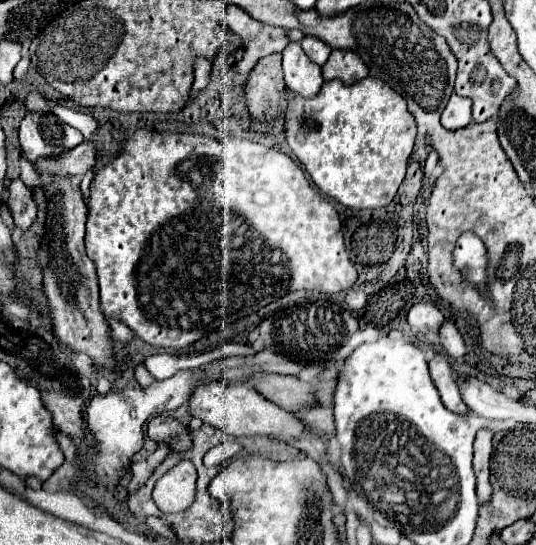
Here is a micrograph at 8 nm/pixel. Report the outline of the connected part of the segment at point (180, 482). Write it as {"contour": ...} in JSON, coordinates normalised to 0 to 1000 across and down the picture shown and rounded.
{"contour":[[[336,846],[291,886],[287,919],[302,941],[336,941],[362,923],[366,861],[354,846]]]}

